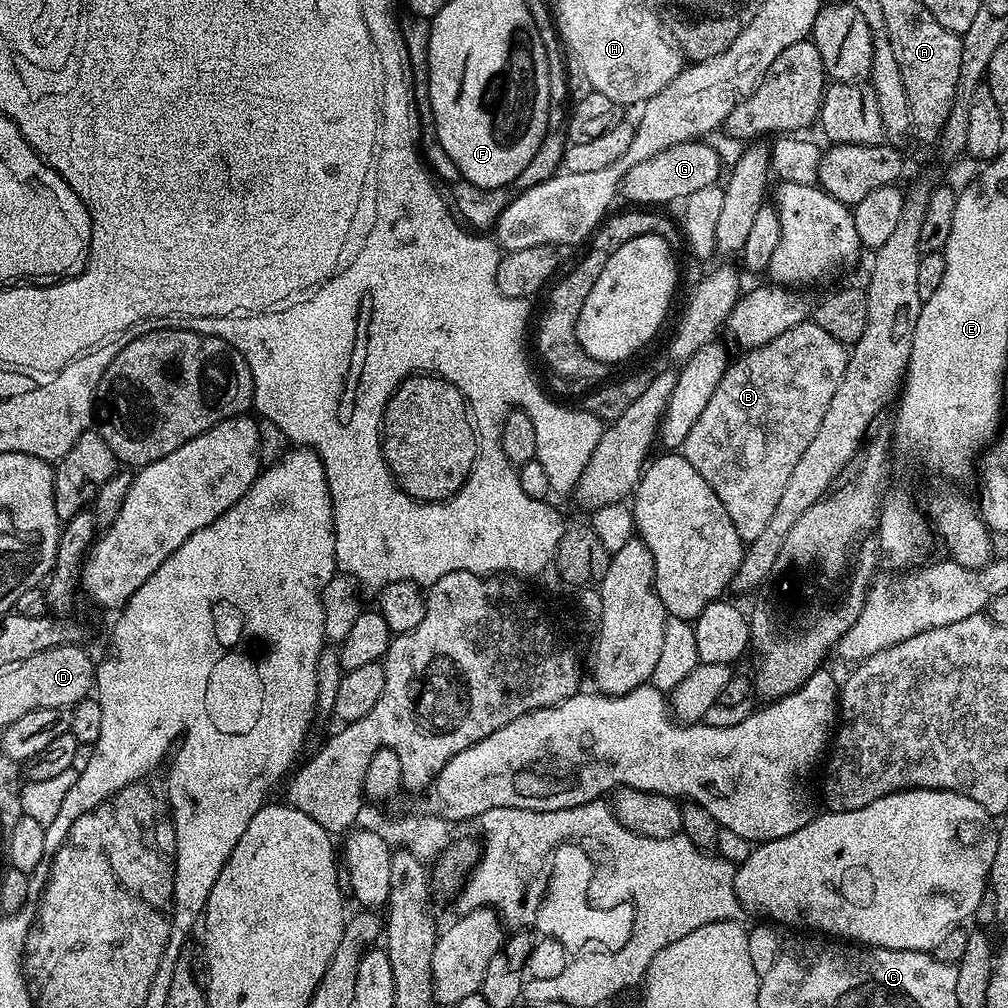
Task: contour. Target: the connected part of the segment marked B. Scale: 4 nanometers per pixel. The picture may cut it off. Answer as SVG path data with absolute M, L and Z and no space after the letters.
M811 322L794 326L770 343L745 351L737 360L735 357L722 382L718 382L718 390L714 390L710 402L706 402L706 410L698 414L698 422L694 422L690 434L686 434L682 455L710 482L710 490L714 490L722 506L726 506L726 514L730 514L730 522L734 522L734 530L738 530L741 540L751 542L758 538L766 522L770 522L770 514L774 514L782 490L786 490L786 482L790 482L790 473L798 466L814 434L818 434L818 425L830 407L830 398L834 398L842 374L846 374L848 353L846 345L826 334L822 326Z

